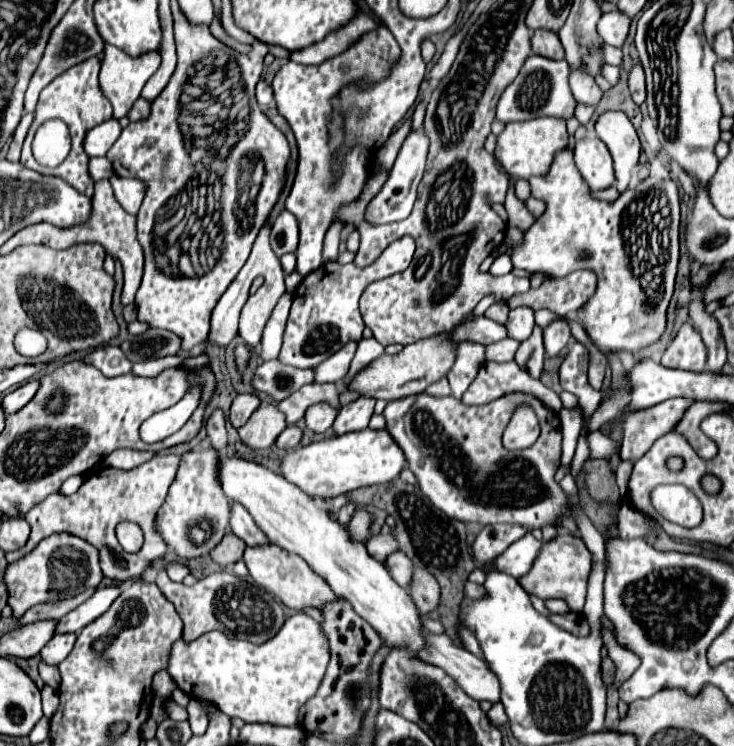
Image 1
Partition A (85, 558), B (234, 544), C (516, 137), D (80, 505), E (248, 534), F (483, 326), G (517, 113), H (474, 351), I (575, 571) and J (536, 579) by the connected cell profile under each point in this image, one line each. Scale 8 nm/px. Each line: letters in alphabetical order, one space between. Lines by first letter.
A
B
C
D
E
F
G
H
I J

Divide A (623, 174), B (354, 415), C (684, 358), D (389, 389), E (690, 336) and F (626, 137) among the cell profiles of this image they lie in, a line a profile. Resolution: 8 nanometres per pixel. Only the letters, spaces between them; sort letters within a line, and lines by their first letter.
A F
B
C E
D

